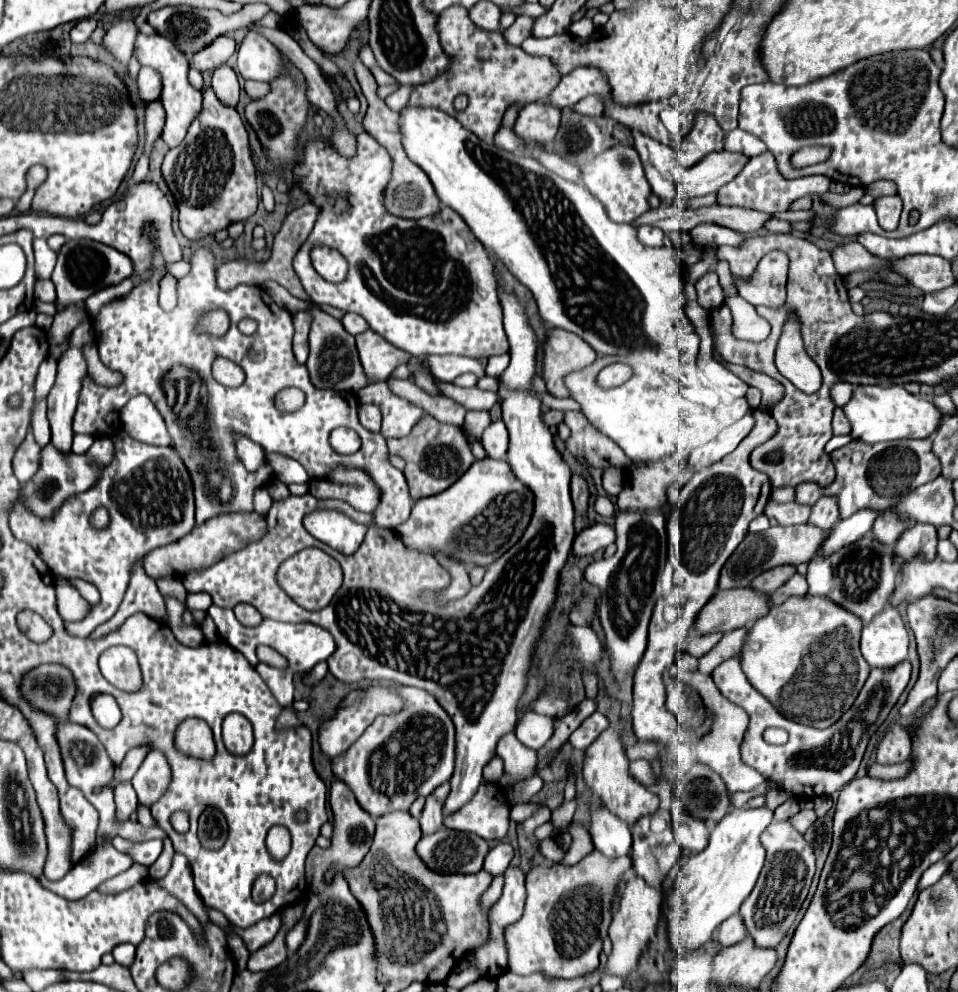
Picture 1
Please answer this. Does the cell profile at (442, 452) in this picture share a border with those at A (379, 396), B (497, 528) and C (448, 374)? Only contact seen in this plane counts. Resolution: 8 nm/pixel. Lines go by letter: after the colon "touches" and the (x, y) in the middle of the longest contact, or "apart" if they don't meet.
A: touches (409, 432)
B: touches (449, 486)
C: apart

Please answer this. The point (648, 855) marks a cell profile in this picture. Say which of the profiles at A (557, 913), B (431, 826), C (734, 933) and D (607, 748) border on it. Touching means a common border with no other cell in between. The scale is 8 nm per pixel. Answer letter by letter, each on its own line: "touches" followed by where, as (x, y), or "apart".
A: touches (631, 863)
B: apart
C: apart
D: touches (635, 823)

